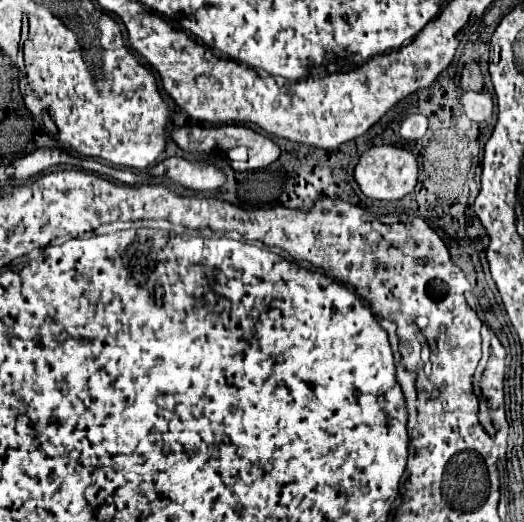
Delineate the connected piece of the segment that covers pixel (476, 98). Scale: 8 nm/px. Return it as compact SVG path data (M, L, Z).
M463 92L459 98L465 114L475 122L485 122L493 114L493 100L489 94L481 92Z

